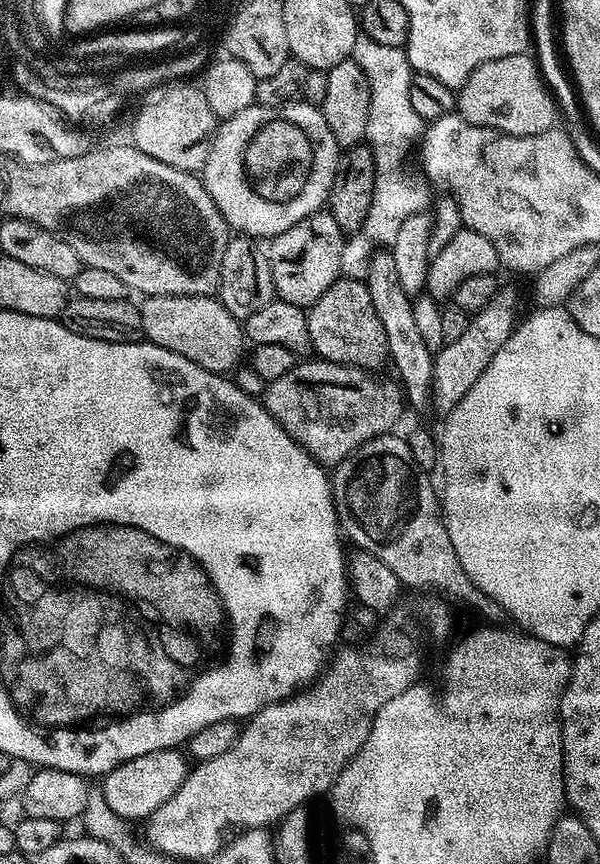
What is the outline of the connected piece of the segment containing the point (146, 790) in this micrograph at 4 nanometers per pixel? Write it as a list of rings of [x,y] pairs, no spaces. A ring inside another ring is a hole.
[[[180,750],[151,752],[120,764],[113,772],[103,777],[102,789],[106,803],[115,814],[126,821],[147,821],[152,812],[158,810],[158,806],[174,798],[178,786],[182,786],[182,782],[188,776],[190,764],[186,756],[184,761],[183,755],[185,756],[185,753]]]

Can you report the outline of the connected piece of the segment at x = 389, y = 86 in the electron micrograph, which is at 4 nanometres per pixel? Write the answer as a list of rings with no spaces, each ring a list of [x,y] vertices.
[[[360,34],[354,42],[351,59],[356,61],[368,83],[369,110],[364,140],[374,160],[374,194],[363,229],[345,239],[340,271],[349,280],[364,280],[374,246],[390,246],[402,222],[429,207],[425,177],[407,168],[408,155],[411,152],[413,155],[414,145],[423,137],[426,122],[410,103],[414,71],[404,48],[382,46],[382,42],[374,42],[374,38]]]

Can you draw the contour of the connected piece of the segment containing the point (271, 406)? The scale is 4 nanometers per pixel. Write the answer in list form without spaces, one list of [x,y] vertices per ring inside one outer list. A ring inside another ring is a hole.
[[[308,358],[294,365],[290,374],[282,374],[282,378],[267,381],[262,403],[264,409],[284,427],[286,434],[290,434],[290,438],[309,452],[319,464],[335,466],[341,464],[351,452],[358,451],[367,440],[391,433],[400,411],[406,408],[401,389],[395,383],[379,384],[368,376],[371,375],[365,369],[352,368],[349,364]]]

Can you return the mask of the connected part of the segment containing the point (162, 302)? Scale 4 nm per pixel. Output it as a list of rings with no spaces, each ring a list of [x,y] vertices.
[[[146,296],[139,301],[144,340],[174,350],[190,358],[202,370],[228,374],[245,359],[246,337],[241,321],[236,320],[215,296]]]

